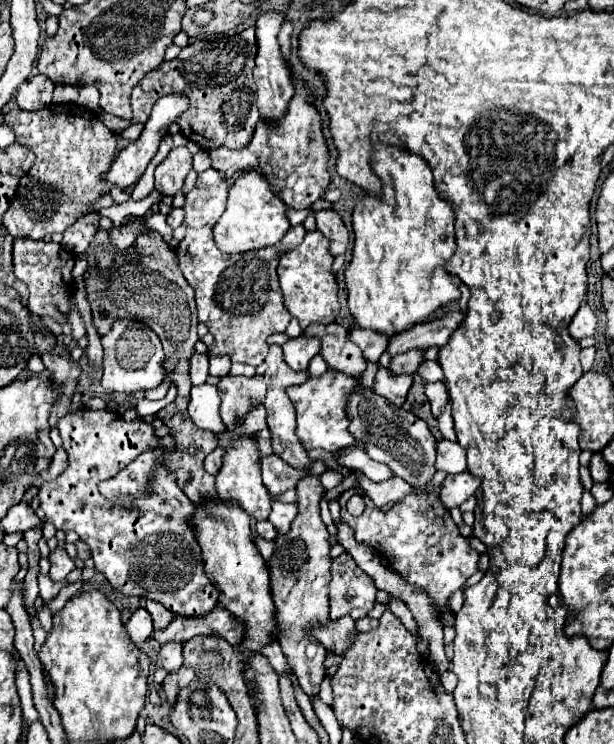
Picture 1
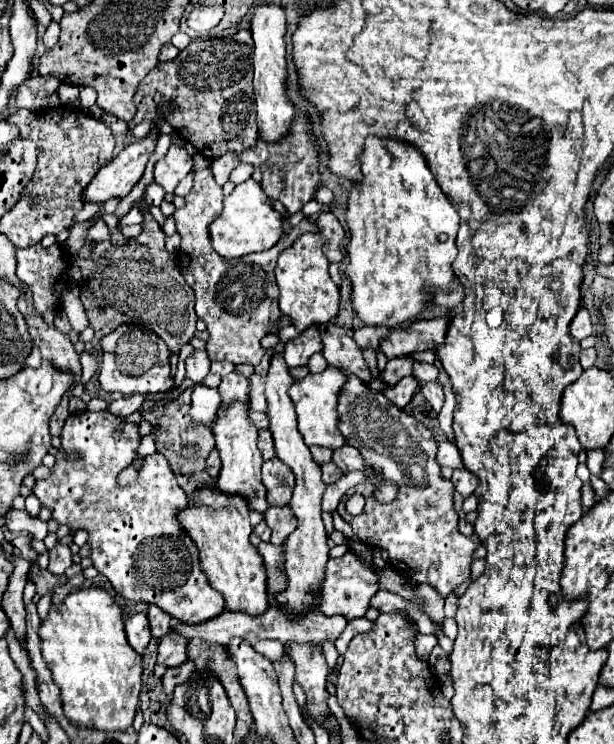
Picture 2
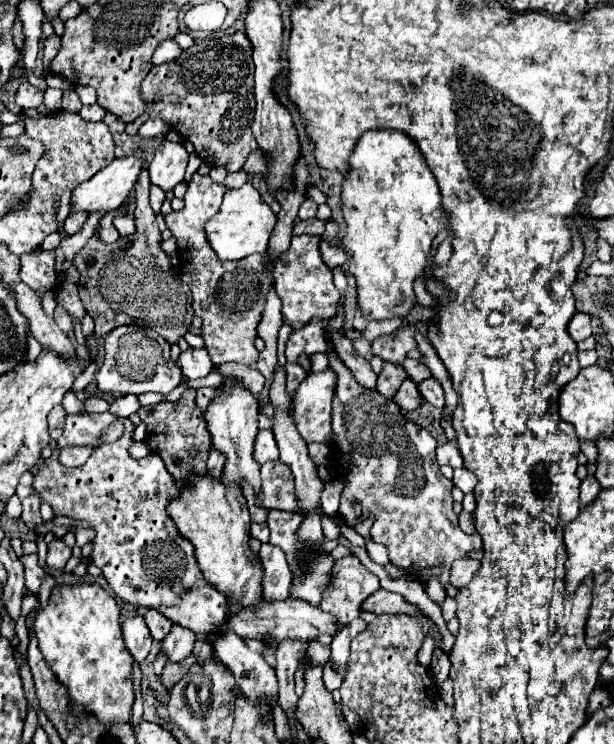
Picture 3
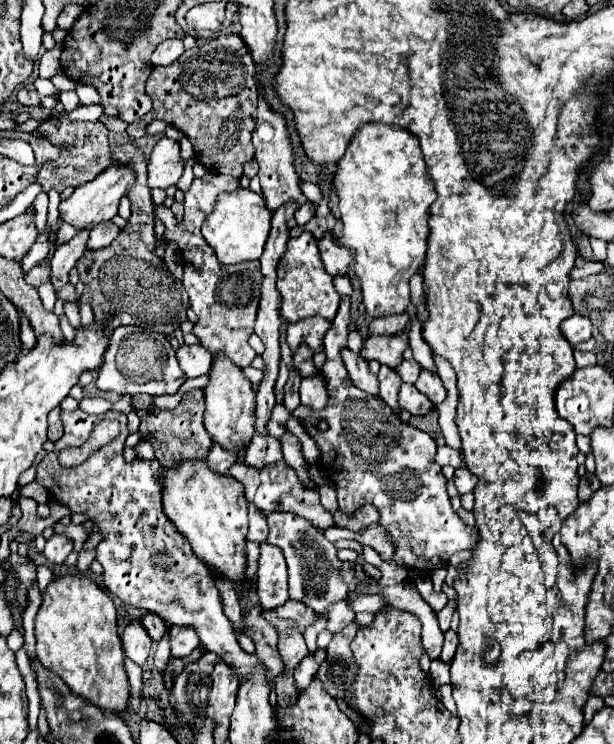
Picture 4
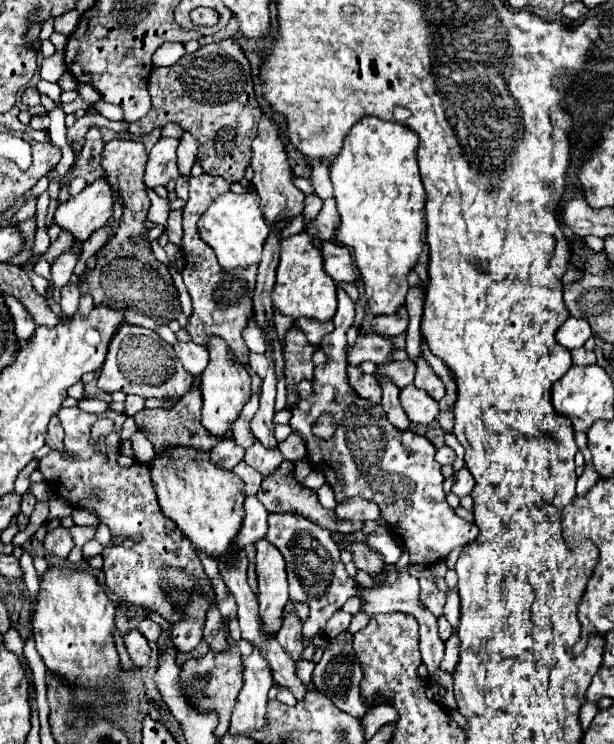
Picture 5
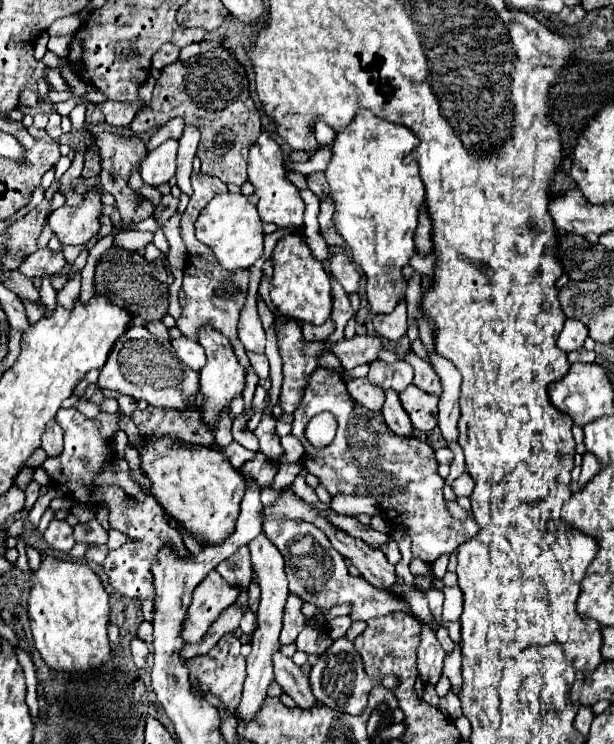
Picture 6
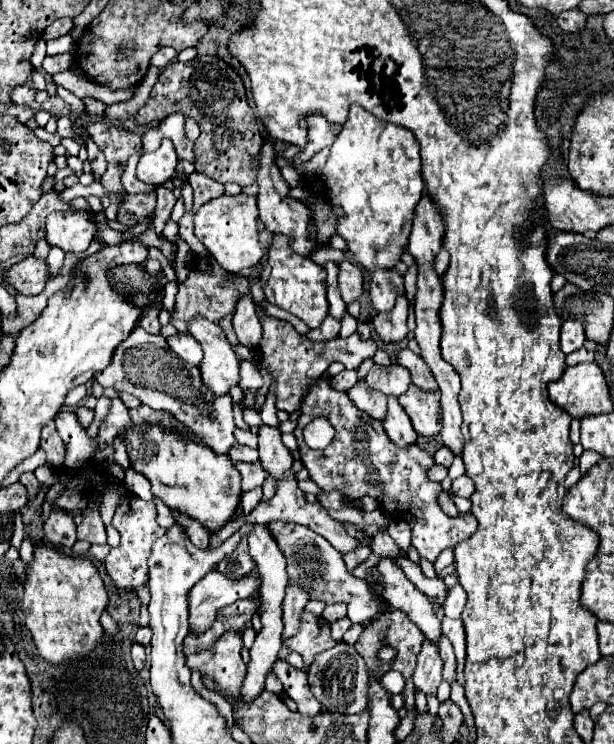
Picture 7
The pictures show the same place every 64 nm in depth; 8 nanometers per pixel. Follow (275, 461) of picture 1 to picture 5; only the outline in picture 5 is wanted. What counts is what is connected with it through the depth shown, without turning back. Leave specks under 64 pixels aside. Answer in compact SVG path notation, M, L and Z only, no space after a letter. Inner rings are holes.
M282 462L278 470L262 480L262 486L258 490L258 500L264 504L268 512L296 512L312 522L316 522L322 528L328 528L332 532L342 532L342 534L354 534L364 528L364 522L350 522L350 520L340 520L334 510L324 510L316 498L316 492L298 484L294 478L294 464L292 462Z

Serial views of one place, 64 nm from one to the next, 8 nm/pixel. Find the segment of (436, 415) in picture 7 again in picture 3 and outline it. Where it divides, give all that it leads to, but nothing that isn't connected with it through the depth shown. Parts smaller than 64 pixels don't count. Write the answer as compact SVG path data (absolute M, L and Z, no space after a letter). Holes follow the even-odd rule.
M406 378L406 380L402 382L400 390L398 390L396 396L394 396L394 402L396 402L402 410L406 410L406 412L414 412L414 410L420 408L422 396L420 396L416 384L414 384L410 378Z

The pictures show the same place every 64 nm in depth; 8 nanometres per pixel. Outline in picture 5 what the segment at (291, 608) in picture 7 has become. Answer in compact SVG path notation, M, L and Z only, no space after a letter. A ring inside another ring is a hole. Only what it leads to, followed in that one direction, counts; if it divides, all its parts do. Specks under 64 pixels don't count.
M284 616L284 624L282 624L280 632L276 634L276 640L280 642L280 646L286 650L286 654L294 662L300 660L300 654L304 650L300 628L302 628L302 620L298 616Z

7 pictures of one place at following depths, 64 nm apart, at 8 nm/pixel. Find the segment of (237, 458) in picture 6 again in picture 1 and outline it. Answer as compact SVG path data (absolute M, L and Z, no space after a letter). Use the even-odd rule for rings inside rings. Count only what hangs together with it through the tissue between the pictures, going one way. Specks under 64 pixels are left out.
M216 448L210 452L210 456L204 460L204 468L210 472L210 474L218 474L220 466L222 466L222 448Z

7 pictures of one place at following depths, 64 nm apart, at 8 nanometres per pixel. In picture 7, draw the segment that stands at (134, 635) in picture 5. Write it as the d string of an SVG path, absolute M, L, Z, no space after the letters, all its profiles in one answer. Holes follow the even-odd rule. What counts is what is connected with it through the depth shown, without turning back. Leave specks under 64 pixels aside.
M132 644L132 660L134 660L134 668L142 670L146 664L146 648L140 644Z

